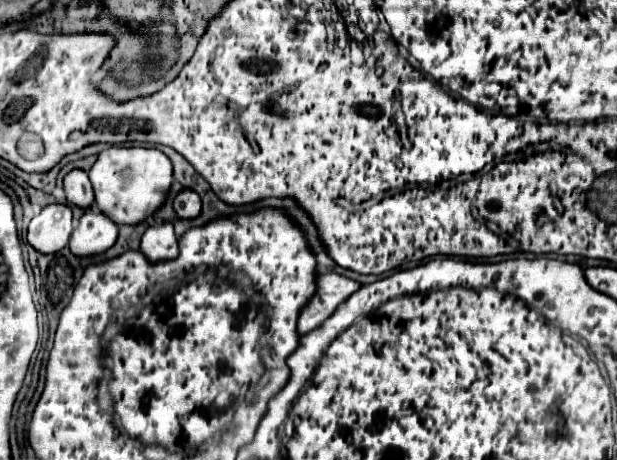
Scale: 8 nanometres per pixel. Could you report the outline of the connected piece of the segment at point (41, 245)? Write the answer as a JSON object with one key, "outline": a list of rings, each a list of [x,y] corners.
{"outline":[[[50,204],[32,218],[28,226],[28,244],[40,254],[60,252],[72,234],[72,212],[64,204]]]}

